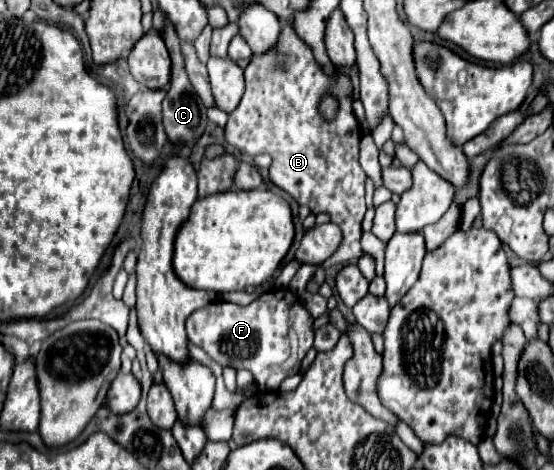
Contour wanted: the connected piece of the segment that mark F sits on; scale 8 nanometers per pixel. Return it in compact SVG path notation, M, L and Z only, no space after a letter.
M275 288L275 292L269 290L261 294L249 306L221 300L195 310L187 318L187 336L195 346L203 348L213 362L223 368L247 368L253 372L259 390L271 392L277 390L287 376L299 374L301 362L313 346L313 318L289 288Z

